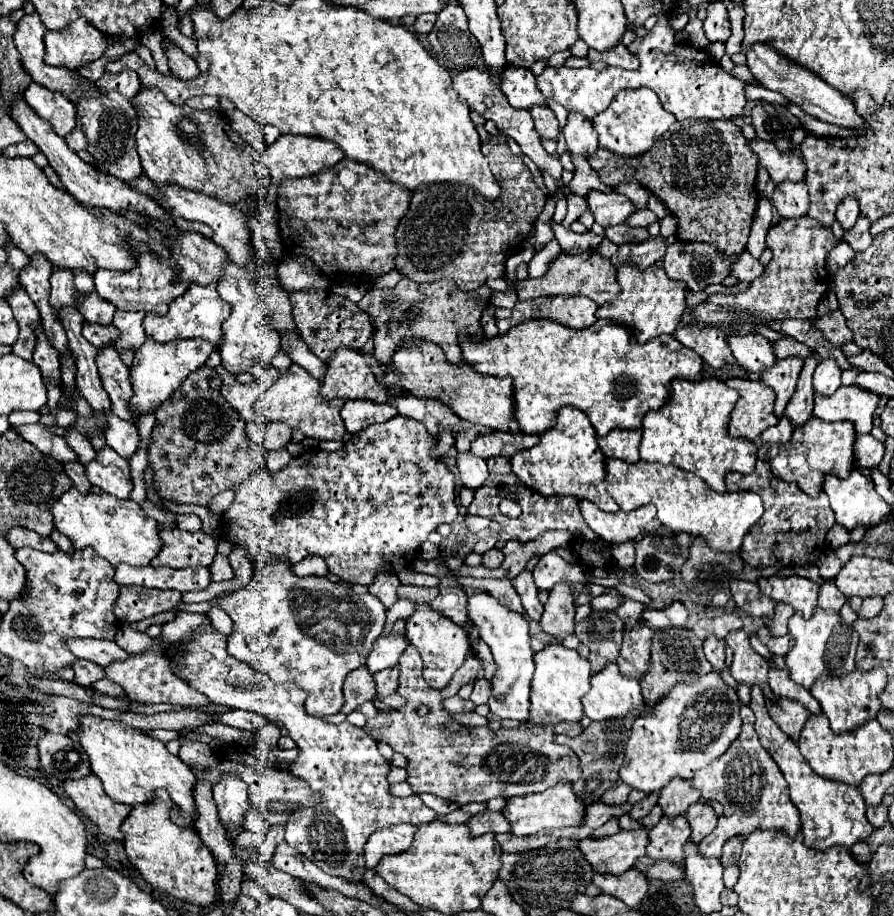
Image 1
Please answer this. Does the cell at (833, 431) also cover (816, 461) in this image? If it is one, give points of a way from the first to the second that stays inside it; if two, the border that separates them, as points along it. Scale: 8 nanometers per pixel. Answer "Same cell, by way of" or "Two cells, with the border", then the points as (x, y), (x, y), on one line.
Same cell, by way of (829, 447)

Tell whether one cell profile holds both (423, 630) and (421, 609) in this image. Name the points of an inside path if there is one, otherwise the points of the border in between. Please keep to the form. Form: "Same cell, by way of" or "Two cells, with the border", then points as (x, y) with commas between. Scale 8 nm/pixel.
Same cell, by way of (422, 620)

